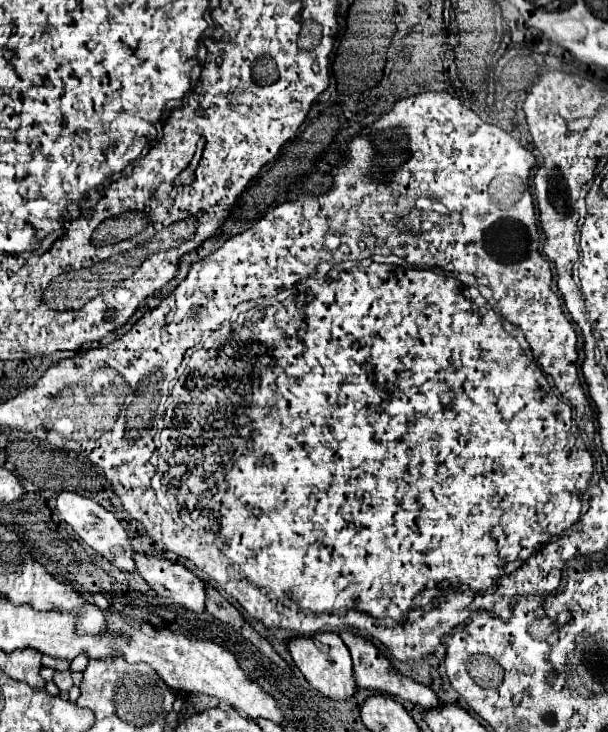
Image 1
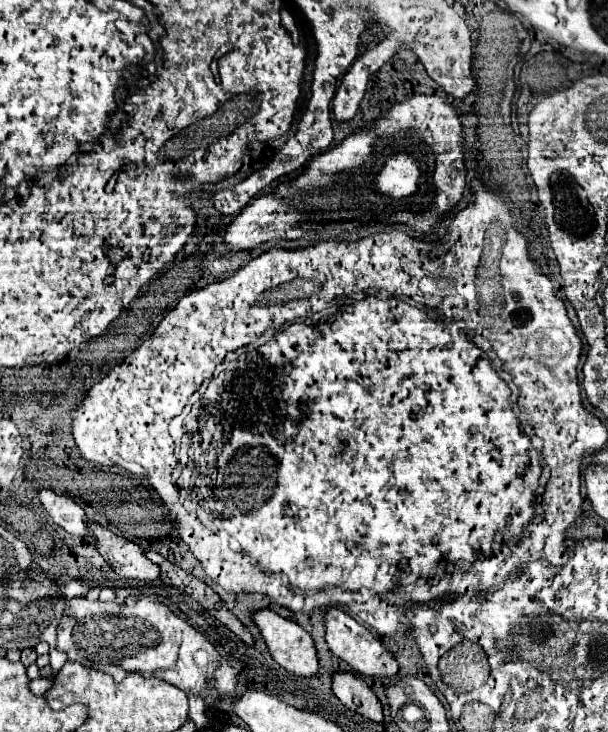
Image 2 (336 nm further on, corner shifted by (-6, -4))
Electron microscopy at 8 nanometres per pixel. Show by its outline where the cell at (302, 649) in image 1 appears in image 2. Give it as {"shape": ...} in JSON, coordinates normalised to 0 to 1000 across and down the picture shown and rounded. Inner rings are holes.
{"shape":[[[444,832],[418,837],[418,851],[424,854],[444,895],[470,917],[493,925],[513,925],[523,919],[523,895],[516,873],[490,851],[464,846]]]}

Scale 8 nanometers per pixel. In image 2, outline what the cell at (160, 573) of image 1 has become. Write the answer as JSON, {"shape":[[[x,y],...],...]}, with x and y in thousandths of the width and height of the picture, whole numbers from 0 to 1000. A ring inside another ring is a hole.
{"shape":[[[148,714],[145,720],[158,736],[161,753],[174,758],[174,766],[191,777],[194,786],[230,791],[230,794],[263,791],[263,775],[240,761],[237,750],[227,742],[201,731],[188,731],[168,717]]]}

